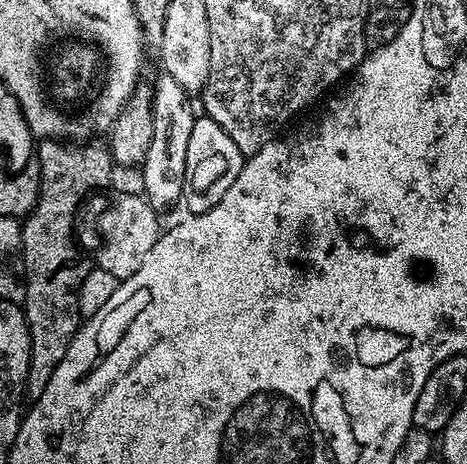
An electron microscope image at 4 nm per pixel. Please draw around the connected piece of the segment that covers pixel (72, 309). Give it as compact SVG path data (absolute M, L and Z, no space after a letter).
M47 139L39 144L38 154L40 196L37 197L36 203L23 220L19 245L19 250L24 251L24 275L28 278L25 283L22 283L22 295L24 291L22 306L30 333L30 365L28 366L28 376L24 382L24 390L27 398L32 401L42 397L46 385L50 385L50 377L54 373L54 369L58 369L58 361L62 361L62 357L66 357L66 349L70 349L70 341L82 326L82 316L78 309L78 289L90 269L90 263L84 260L83 253L76 248L76 243L72 240L72 226L76 223L76 210L79 209L80 202L91 191L109 186L114 166L111 151L100 141L88 141L83 145L73 145L68 141Z

